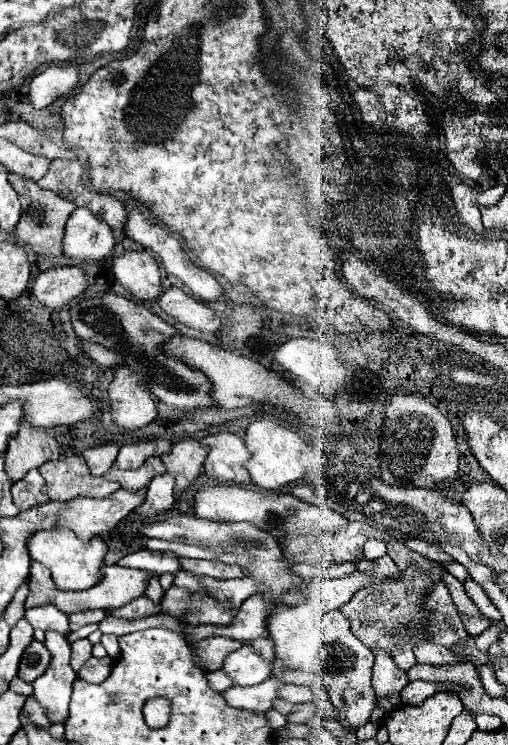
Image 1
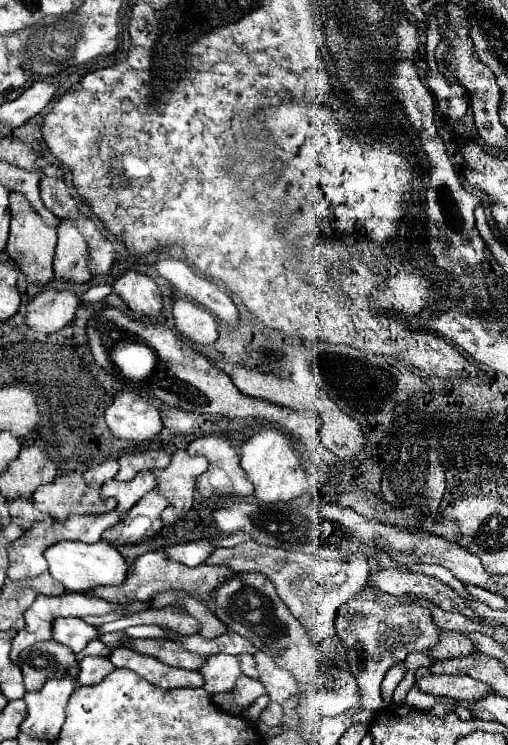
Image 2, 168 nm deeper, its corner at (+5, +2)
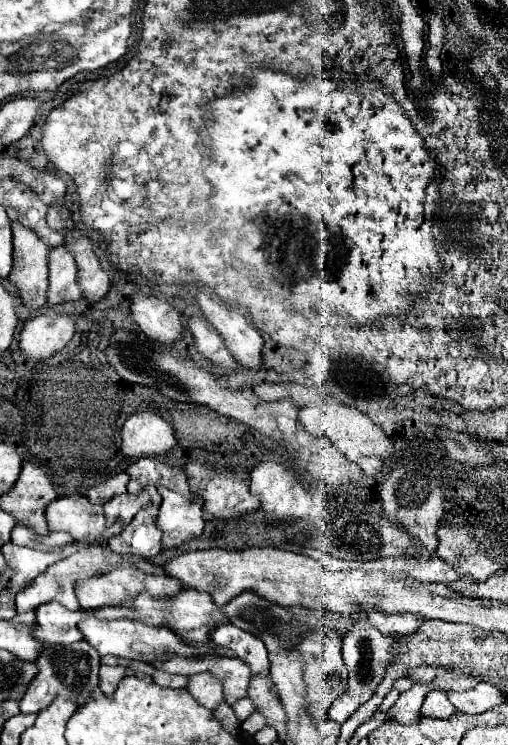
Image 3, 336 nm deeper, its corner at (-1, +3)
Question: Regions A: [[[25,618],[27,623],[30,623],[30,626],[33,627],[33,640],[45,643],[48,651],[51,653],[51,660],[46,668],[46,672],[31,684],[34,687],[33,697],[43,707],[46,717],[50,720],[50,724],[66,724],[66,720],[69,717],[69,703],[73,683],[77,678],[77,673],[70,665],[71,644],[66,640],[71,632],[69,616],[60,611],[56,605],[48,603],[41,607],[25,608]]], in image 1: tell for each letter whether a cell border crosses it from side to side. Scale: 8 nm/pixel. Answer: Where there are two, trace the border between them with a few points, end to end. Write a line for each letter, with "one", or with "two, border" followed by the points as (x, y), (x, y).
A: two, border (66, 637), (51, 629), (44, 635), (45, 642)

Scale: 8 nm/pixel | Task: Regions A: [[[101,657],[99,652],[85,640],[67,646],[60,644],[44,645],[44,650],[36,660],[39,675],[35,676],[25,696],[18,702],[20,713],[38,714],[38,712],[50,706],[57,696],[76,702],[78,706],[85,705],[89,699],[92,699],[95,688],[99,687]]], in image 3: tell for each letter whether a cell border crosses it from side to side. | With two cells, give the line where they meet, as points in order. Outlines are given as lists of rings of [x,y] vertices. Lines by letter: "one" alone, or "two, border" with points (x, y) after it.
A: one

